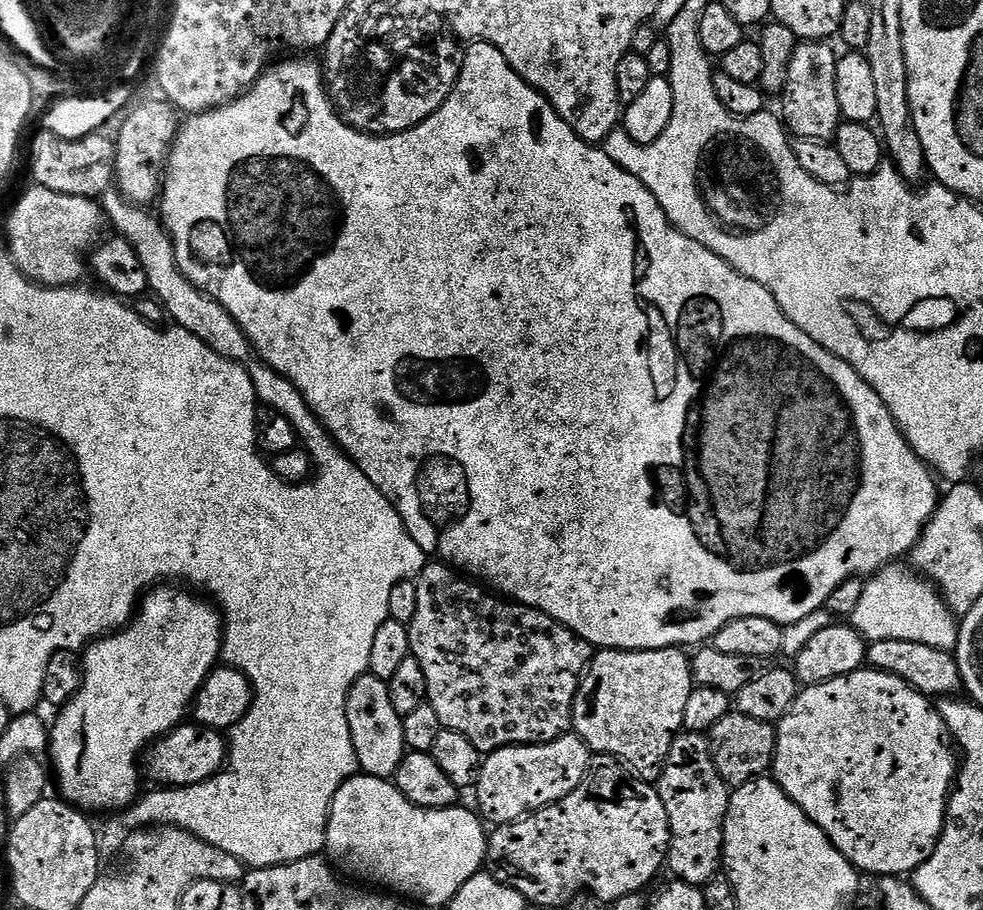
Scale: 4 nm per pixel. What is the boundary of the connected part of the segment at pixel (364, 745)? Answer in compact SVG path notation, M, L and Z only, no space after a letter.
M365 674L354 682L346 702L346 722L350 722L359 771L365 776L377 776L383 780L395 777L406 749L402 738L402 718L390 702L387 680Z

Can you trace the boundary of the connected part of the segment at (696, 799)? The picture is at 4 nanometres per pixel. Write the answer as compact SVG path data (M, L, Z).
M681 731L679 736L674 738L674 742L670 746L670 754L666 758L664 767L659 769L658 777L660 776L660 784L658 783L658 791L662 798L662 806L666 806L666 818L670 826L670 834L672 840L668 843L668 858L666 861L667 871L672 871L671 874L675 879L681 880L683 884L694 884L703 886L713 880L721 871L722 861L724 859L724 819L728 817L728 797L730 795L729 785L724 783L724 779L718 774L718 766L714 766L714 758L712 757L712 749L708 747L708 737L703 732L686 732Z

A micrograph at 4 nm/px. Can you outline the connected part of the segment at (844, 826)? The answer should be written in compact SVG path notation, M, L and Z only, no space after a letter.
M861 670L852 672L849 676L834 678L830 682L807 685L798 693L794 706L790 706L790 710L778 721L775 729L776 756L772 760L771 775L780 785L780 789L828 835L833 846L861 873L873 872L876 878L885 876L904 878L920 868L922 862L930 858L930 854L934 854L936 843L940 841L944 829L948 797L958 775L958 752L946 722L940 716L939 707L929 697L897 676L875 670Z

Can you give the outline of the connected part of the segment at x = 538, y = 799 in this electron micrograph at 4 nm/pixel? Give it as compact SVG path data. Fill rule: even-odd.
M565 734L549 744L517 744L487 753L474 785L479 815L489 825L512 824L570 795L588 772L590 749L582 737Z

